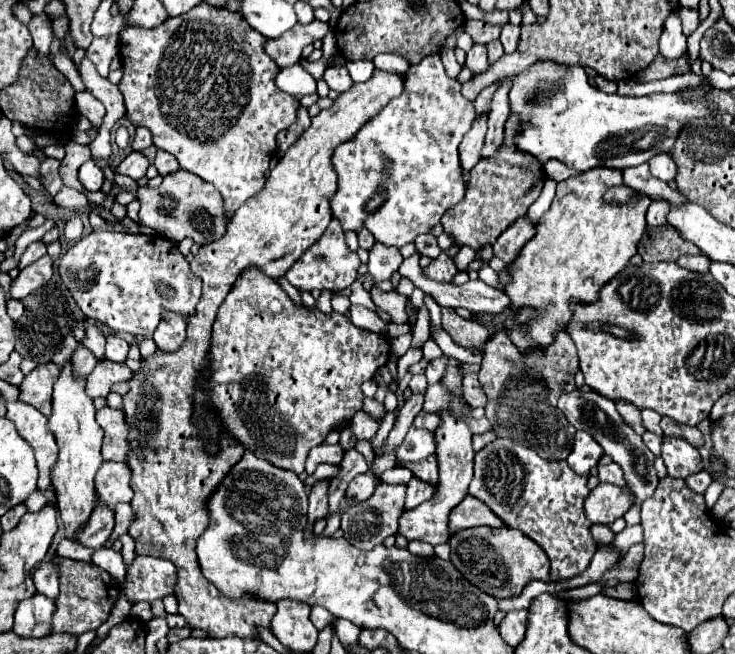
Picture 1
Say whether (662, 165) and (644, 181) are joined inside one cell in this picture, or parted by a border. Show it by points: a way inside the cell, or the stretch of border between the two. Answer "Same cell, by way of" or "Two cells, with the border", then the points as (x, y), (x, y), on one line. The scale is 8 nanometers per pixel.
Two cells, with the border (648, 163), (649, 168), (651, 170), (651, 174), (655, 178), (658, 178), (659, 180), (668, 183)

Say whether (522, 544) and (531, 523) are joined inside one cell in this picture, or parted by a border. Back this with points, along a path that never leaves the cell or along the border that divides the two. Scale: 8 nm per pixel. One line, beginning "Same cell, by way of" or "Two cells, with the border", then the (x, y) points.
Two cells, with the border (506, 525), (509, 528), (520, 530), (523, 534), (527, 534), (529, 538), (532, 538), (543, 548), (550, 560), (550, 579)

